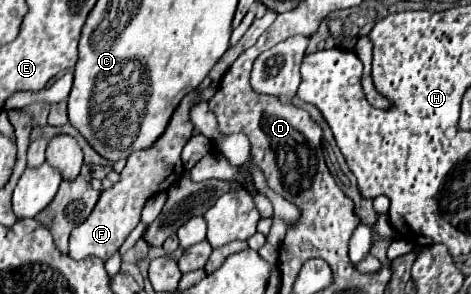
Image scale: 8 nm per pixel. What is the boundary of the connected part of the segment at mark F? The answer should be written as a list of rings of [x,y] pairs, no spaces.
[[[200,90],[190,92],[180,102],[176,112],[172,114],[172,120],[170,120],[166,132],[160,136],[160,140],[152,148],[134,152],[128,158],[126,168],[120,174],[120,182],[116,182],[110,190],[104,190],[96,208],[92,210],[92,214],[70,232],[70,242],[68,242],[68,256],[70,258],[80,260],[84,256],[98,256],[102,260],[108,260],[122,246],[124,238],[128,238],[128,234],[140,222],[140,212],[142,212],[146,200],[152,194],[166,190],[172,182],[176,182],[180,178],[180,174],[184,174],[180,152],[182,152],[184,144],[192,138],[194,124],[190,122],[190,110],[198,102],[202,102]]]

